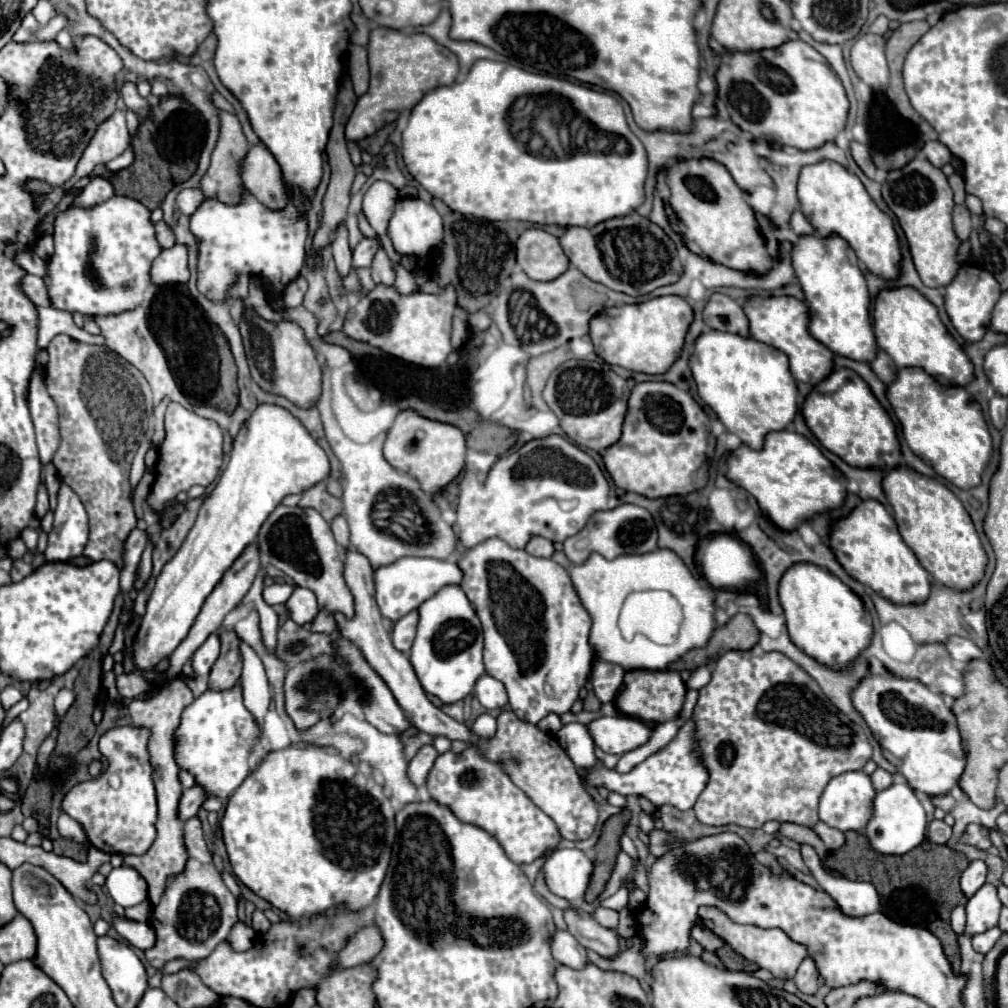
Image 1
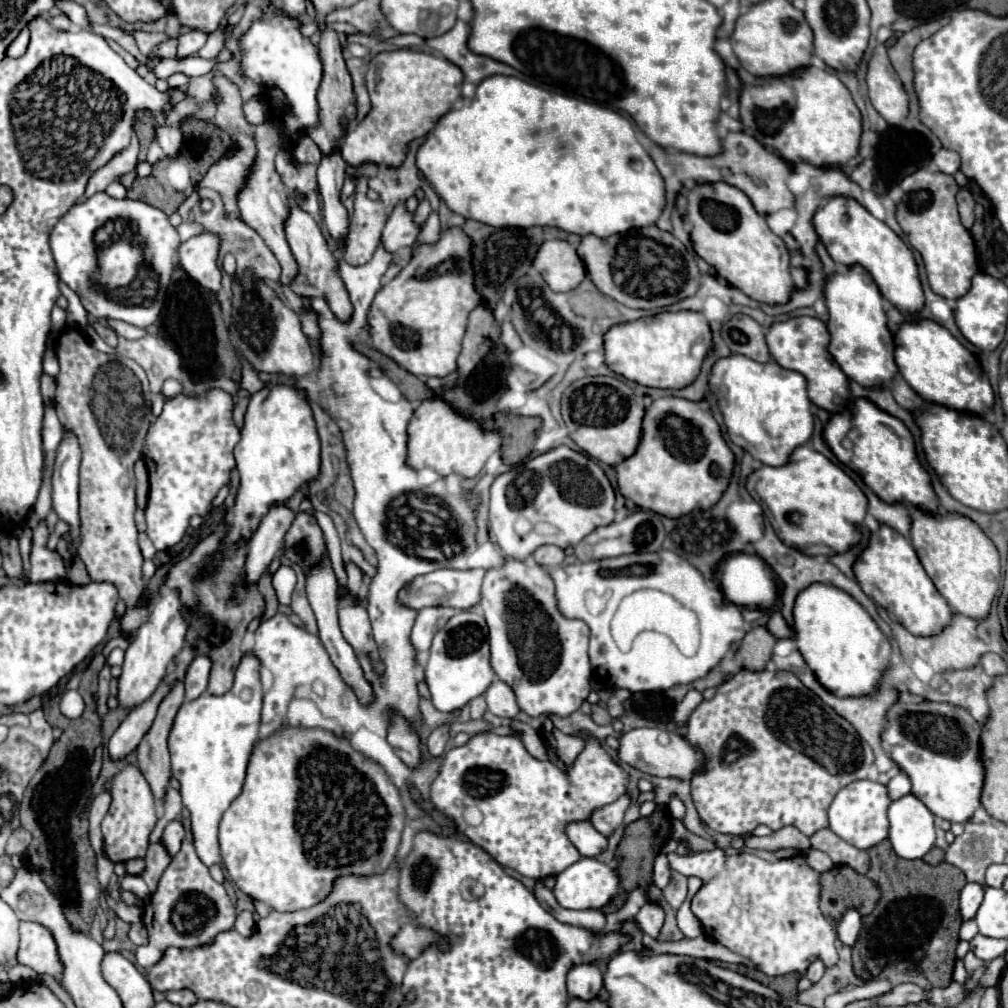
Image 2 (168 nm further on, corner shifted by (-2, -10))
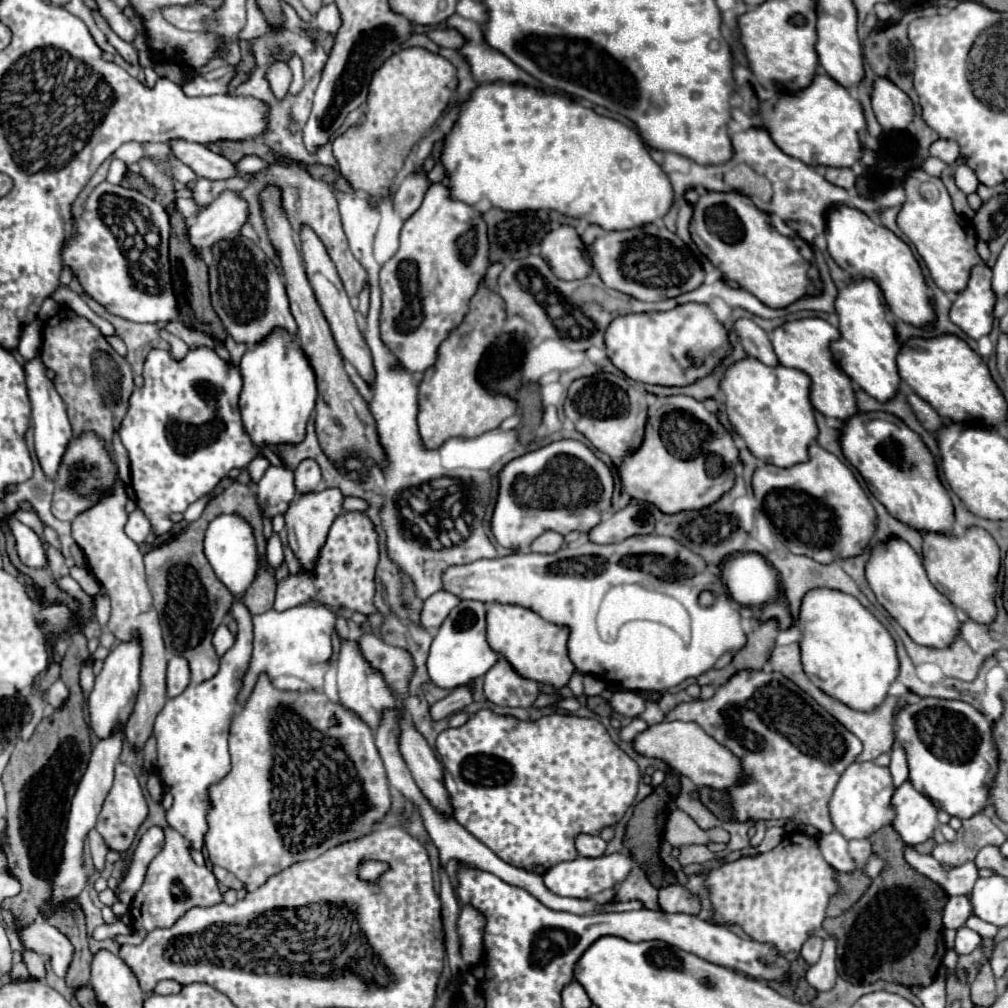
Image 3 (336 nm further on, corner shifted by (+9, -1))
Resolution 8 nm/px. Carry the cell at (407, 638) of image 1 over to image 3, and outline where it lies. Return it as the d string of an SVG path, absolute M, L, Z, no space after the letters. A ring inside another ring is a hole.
M437 592L425 600L423 612L421 612L421 626L423 628L439 628L443 620L449 616L449 612L459 604L461 600L451 592Z

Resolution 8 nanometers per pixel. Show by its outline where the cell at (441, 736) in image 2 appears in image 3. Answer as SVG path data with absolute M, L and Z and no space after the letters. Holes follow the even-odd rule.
M463 684L463 686L457 686L453 688L443 700L439 700L437 704L431 706L431 716L435 720L439 718L445 718L449 714L455 714L455 712L461 712L465 706L469 706L473 702L473 686L471 684Z

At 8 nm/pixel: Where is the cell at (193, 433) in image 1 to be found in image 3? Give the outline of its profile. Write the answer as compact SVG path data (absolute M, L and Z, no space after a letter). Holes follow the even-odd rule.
M189 348L181 360L175 360L171 350L151 350L143 366L143 380L143 386L135 388L129 398L119 434L129 452L131 486L137 496L137 506L151 520L155 534L169 532L173 526L169 516L185 512L189 504L207 496L233 468L245 468L257 456L265 456L271 464L277 462L279 456L273 450L253 444L245 432L237 406L243 386L241 372L233 362L225 362L213 348Z

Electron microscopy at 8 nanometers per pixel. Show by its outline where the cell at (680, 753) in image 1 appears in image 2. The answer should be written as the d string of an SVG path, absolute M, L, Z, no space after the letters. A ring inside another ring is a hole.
M492 731L478 733L470 737L470 741L462 747L454 747L446 753L440 773L430 785L430 803L434 809L442 815L446 815L458 831L468 837L472 843L484 847L502 867L510 867L518 871L524 877L532 879L544 879L548 875L558 875L572 863L580 859L580 853L576 847L568 841L564 833L564 825L570 821L588 819L592 809L604 807L608 803L614 803L620 795L626 793L626 773L620 765L616 765L610 755L602 749L602 745L592 739L590 735L584 737L586 747L574 761L574 765L568 769L568 773L562 773L554 763L550 761L538 761L532 759L524 745L516 737L500 737ZM478 809L482 813L480 823L474 827L472 823L466 825L466 811Z

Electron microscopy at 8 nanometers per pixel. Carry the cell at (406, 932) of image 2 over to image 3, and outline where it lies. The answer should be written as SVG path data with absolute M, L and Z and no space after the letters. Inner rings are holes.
M463 906L457 922L459 940L461 940L461 954L469 966L477 966L483 958L483 930L485 930L485 916L475 910L473 906Z

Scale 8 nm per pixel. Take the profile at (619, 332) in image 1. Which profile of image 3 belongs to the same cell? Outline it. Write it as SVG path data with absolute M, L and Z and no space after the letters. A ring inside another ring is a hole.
M683 304L669 312L657 312L657 314L627 314L615 318L607 332L605 332L605 344L607 354L611 362L631 380L645 382L645 384L659 384L659 386L689 386L705 376L709 376L723 358L731 354L731 342L727 336L727 330L717 320L717 316L711 312L705 304Z

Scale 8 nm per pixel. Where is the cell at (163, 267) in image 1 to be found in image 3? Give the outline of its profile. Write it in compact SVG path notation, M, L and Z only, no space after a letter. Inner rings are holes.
M233 190L221 192L211 204L207 204L197 220L189 226L191 246L201 252L211 248L217 238L237 236L249 218L249 204Z

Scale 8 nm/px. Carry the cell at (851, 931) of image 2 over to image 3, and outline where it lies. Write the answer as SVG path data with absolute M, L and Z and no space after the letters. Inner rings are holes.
M825 936L823 938L823 952L817 964L813 964L807 972L807 982L819 990L819 992L827 992L835 986L837 980L837 970L835 970L835 942L833 938Z

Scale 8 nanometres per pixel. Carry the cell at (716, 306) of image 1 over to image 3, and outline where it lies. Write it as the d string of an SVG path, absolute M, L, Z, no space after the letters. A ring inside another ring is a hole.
M747 318L737 320L735 330L741 338L741 344L743 344L745 352L751 358L757 358L767 366L777 366L779 364L779 360L773 352L773 344L771 344L769 334L765 330L761 330L753 320L747 320Z

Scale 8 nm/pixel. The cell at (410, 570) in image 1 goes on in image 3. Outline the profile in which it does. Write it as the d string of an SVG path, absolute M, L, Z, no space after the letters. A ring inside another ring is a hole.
M647 534L647 536L633 536L627 538L625 542L619 544L593 544L587 542L583 546L571 548L565 546L561 550L557 550L555 554L511 554L511 556L503 556L503 558L495 558L495 560L475 560L471 564L463 564L463 566L451 566L449 570L445 570L445 578L443 578L443 588L457 594L461 600L481 600L485 604L497 602L497 604L517 604L523 608L529 608L533 612L537 612L543 620L555 624L555 626L565 626L569 628L569 640L567 640L567 650L569 650L569 658L575 664L575 668L583 674L593 674L599 676L603 680L609 682L623 682L625 690L655 690L655 692L663 692L667 688L673 688L677 684L681 684L687 678L697 678L701 674L705 674L707 670L711 670L715 666L715 662L725 654L725 652L735 652L741 650L747 644L747 636L741 628L741 616L739 616L739 604L727 594L725 584L721 580L721 576L717 572L711 572L707 562L693 554L687 546L681 546L677 540L669 538L669 536L655 536L655 534ZM647 554L659 554L665 556L669 562L673 562L673 566L677 564L677 574L673 572L671 580L663 580L663 578L655 578L653 574L647 574L639 568L627 568L623 564L625 556L647 556ZM619 584L641 584L645 588L655 588L659 592L665 592L667 596L677 598L685 610L689 612L689 622L691 622L691 630L689 630L689 646L685 646L683 650L657 650L657 652L647 652L647 650L621 650L621 642L603 642L597 634L595 622L597 622L597 606L601 604L603 596L607 594L609 588L619 586ZM703 590L709 590L715 594L715 602L711 606L701 606L699 604L699 594Z

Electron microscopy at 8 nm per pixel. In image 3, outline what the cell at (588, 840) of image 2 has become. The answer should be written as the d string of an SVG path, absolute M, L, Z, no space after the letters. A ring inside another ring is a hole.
M589 834L577 836L575 844L577 844L579 854L585 858L599 858L605 854L605 848L607 848L607 844L599 836L589 836Z

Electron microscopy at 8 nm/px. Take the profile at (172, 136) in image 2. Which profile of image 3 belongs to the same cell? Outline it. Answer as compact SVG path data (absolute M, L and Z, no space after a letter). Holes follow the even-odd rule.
M173 140L173 142L169 142L169 146L173 148L175 156L179 160L183 160L187 166L191 166L197 172L197 176L201 176L201 178L227 180L227 178L239 176L243 180L251 180L255 176L255 174L241 172L235 162L227 160L221 154L211 152L207 146L201 146L195 142L181 142L181 140Z

